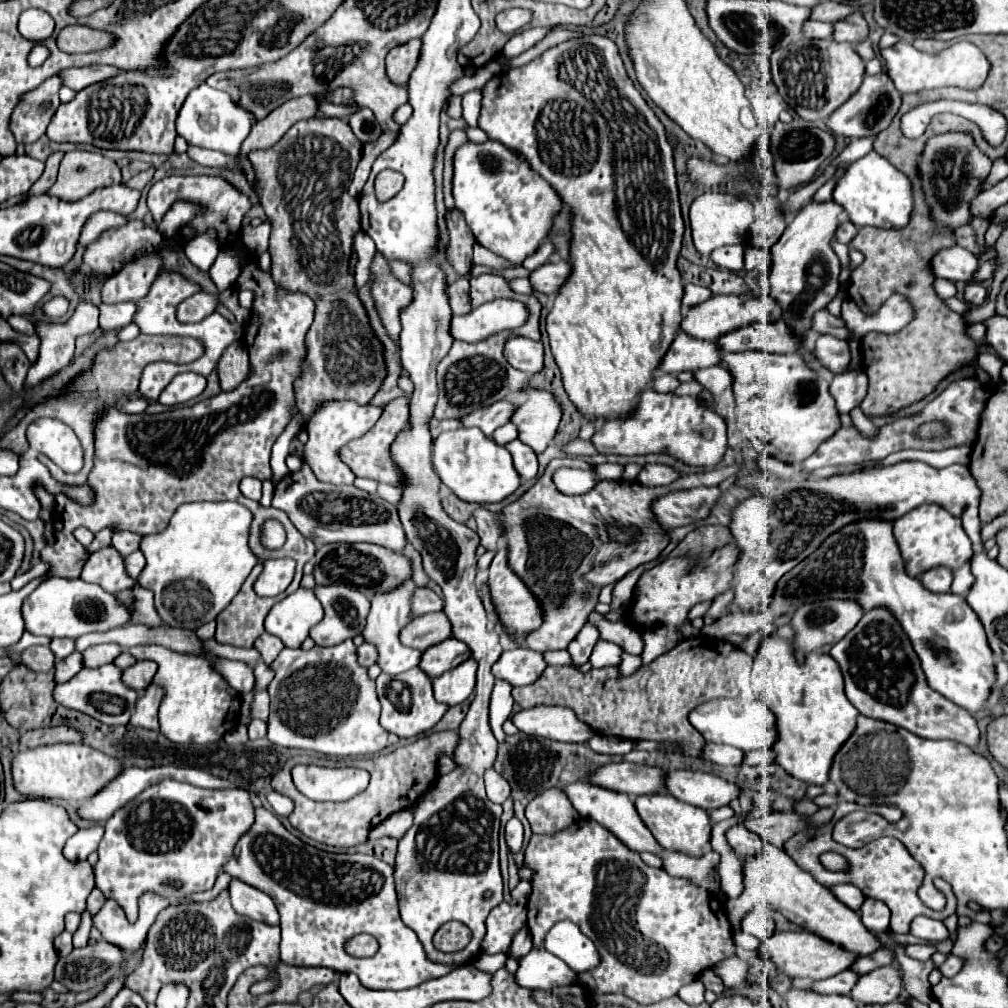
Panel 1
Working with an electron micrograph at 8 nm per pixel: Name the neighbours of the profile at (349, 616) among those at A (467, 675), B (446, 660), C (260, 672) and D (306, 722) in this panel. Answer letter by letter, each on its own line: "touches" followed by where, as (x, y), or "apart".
A: apart
B: apart
C: apart
D: touches (333, 645)

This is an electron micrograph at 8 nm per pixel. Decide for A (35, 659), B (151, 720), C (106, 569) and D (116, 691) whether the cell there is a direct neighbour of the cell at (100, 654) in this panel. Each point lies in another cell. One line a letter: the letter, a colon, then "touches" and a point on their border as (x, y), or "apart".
A: apart
B: apart
C: apart
D: touches (97, 667)

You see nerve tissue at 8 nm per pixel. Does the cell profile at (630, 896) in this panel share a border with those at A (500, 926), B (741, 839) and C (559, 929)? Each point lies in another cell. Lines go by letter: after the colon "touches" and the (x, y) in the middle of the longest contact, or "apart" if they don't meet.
A: touches (526, 916)
B: apart
C: touches (584, 934)

